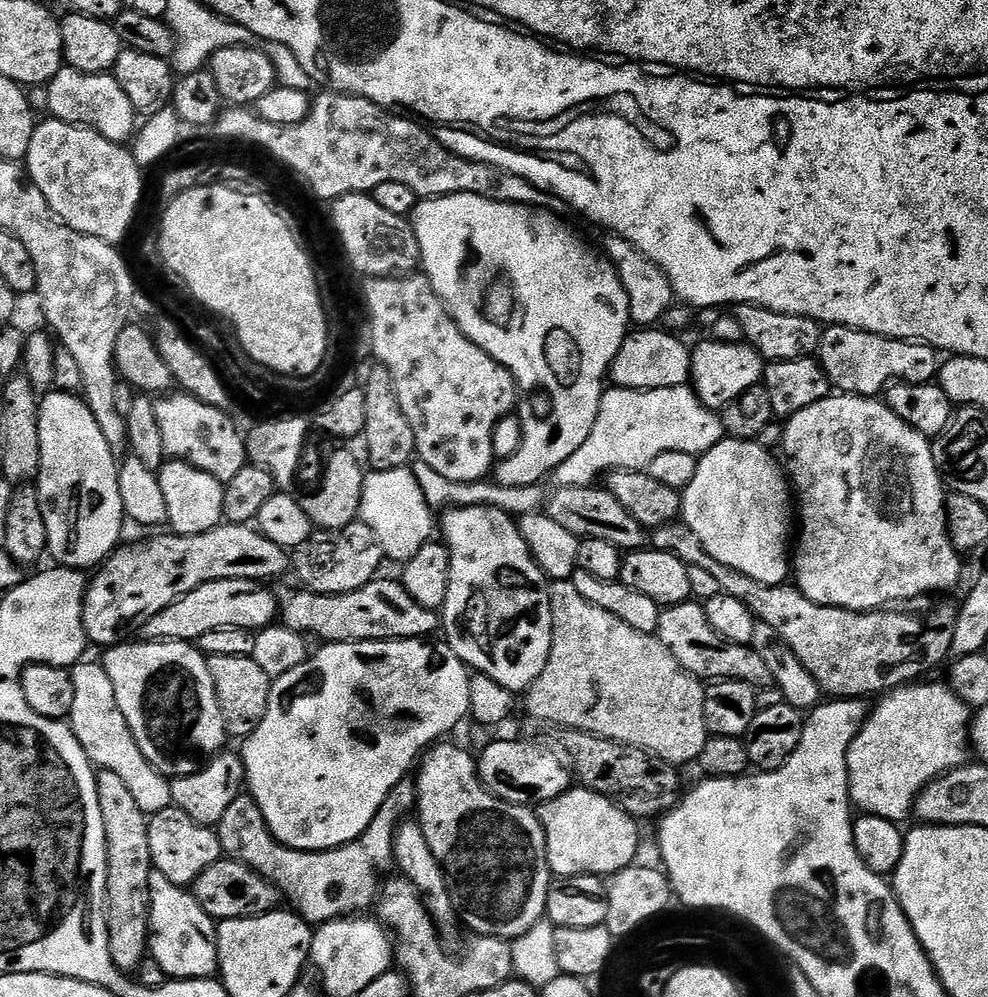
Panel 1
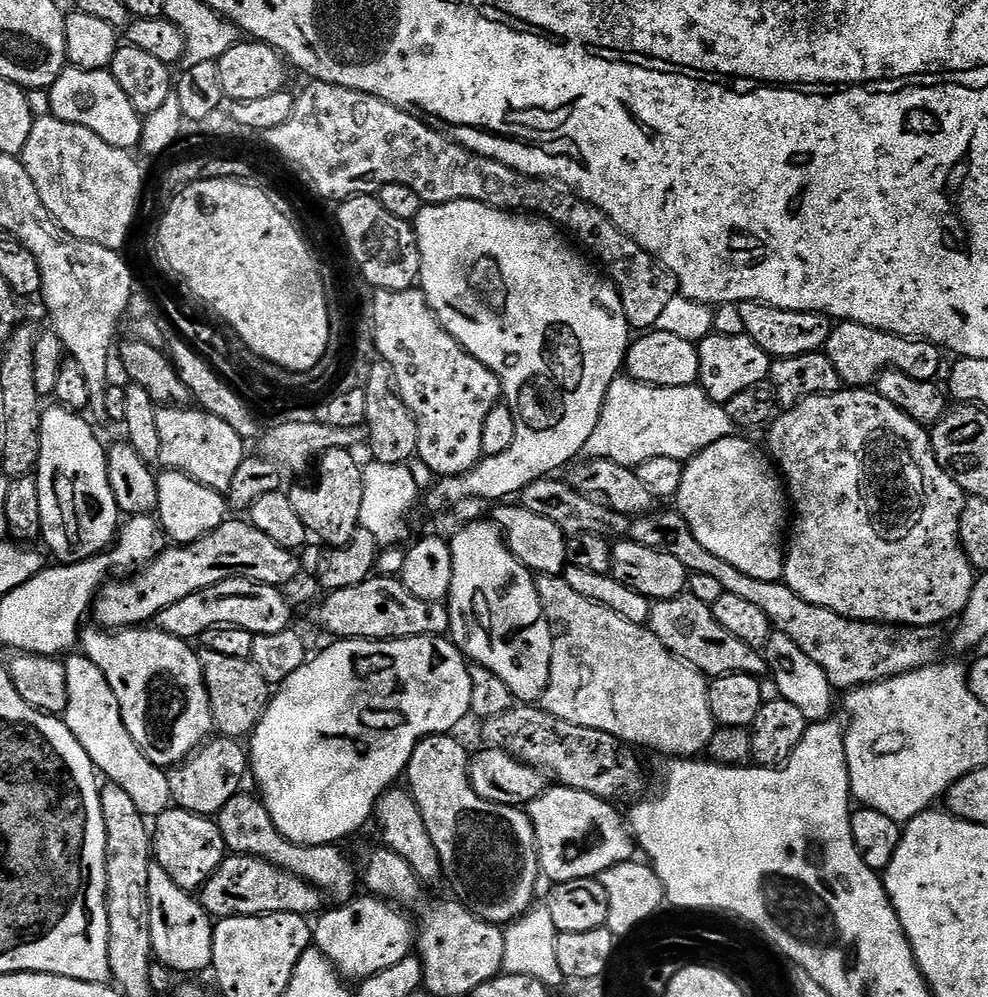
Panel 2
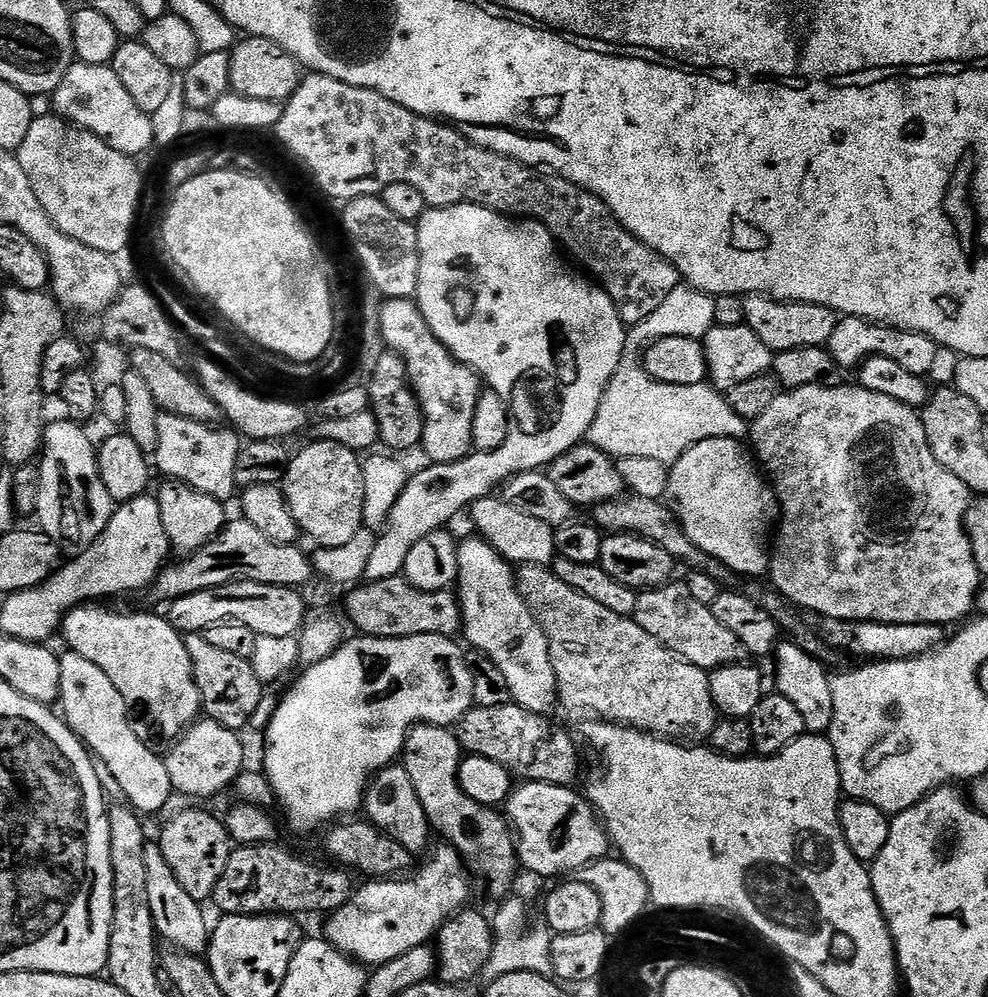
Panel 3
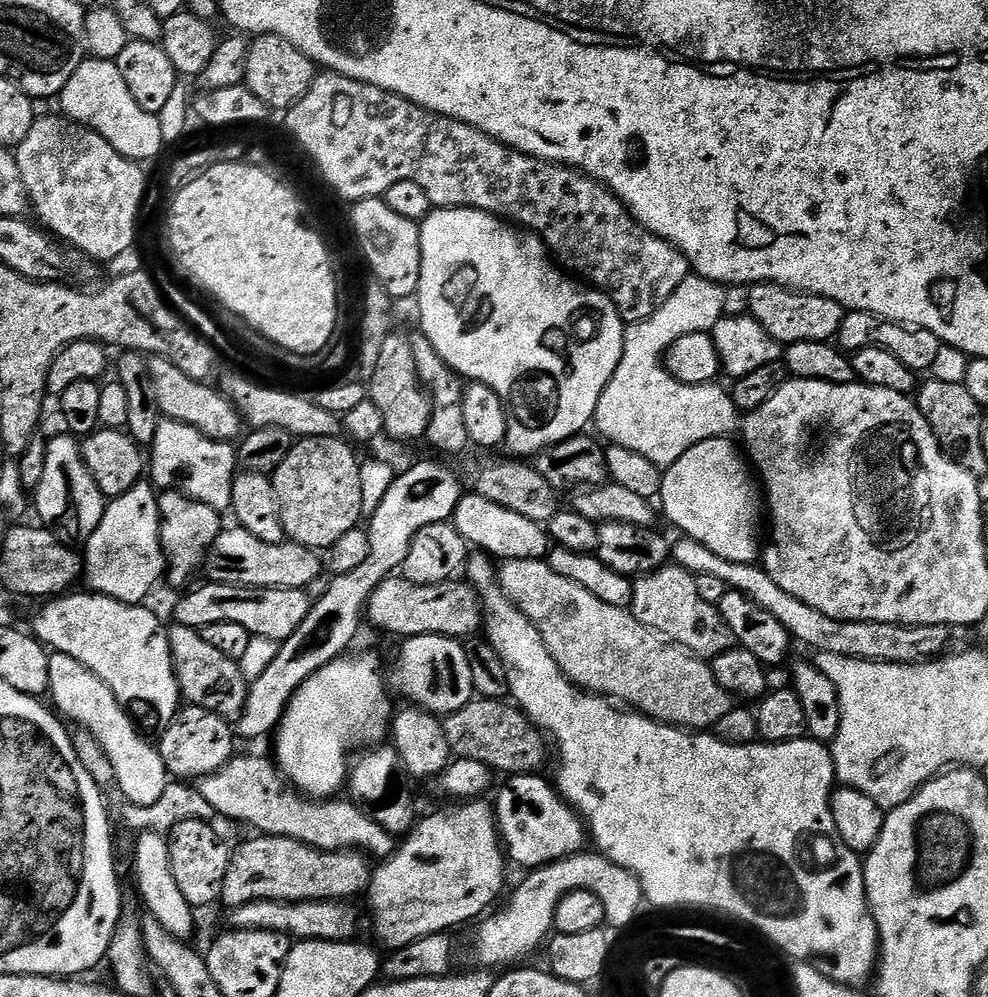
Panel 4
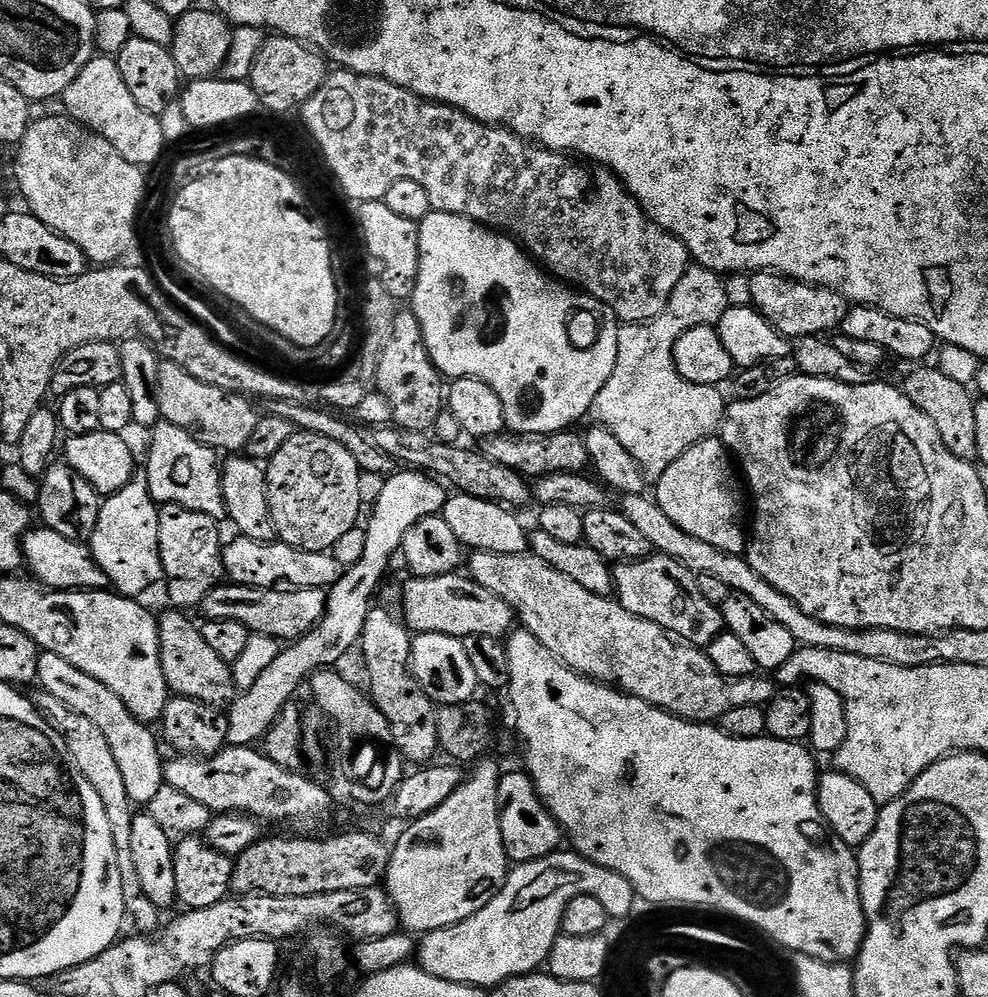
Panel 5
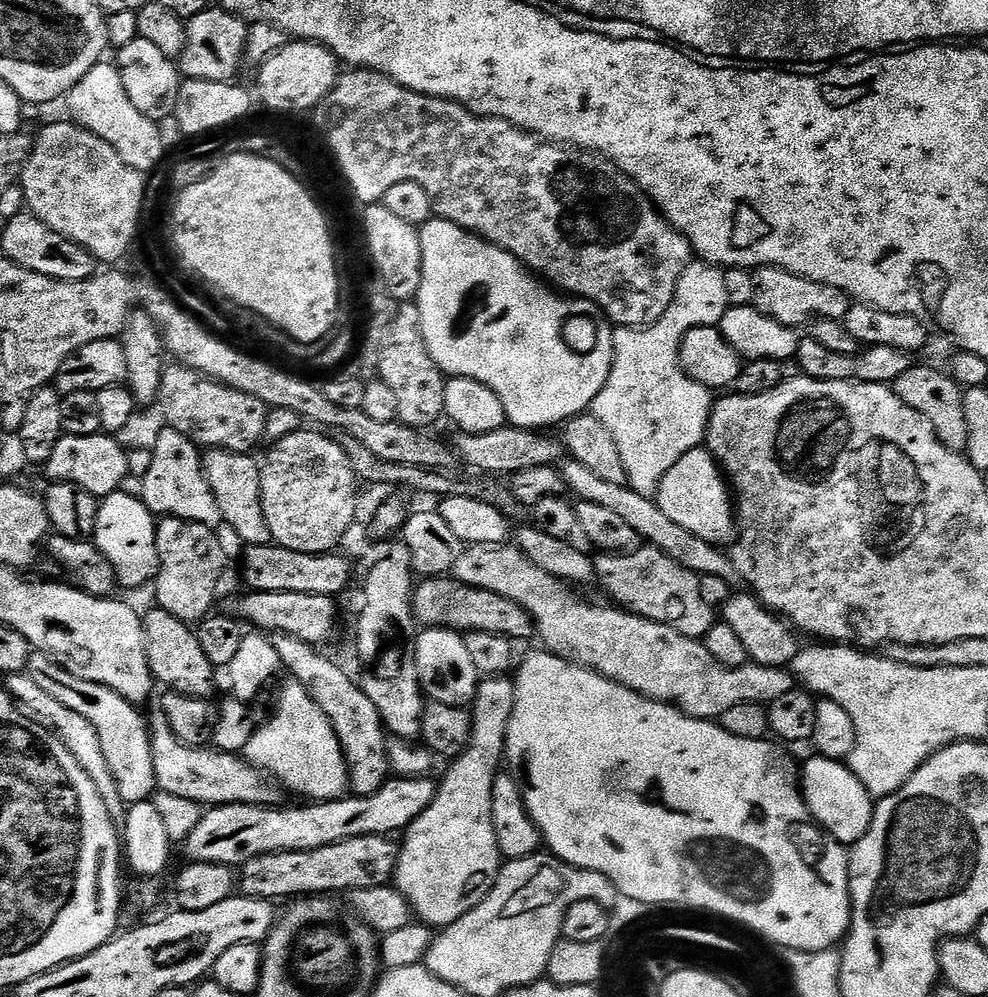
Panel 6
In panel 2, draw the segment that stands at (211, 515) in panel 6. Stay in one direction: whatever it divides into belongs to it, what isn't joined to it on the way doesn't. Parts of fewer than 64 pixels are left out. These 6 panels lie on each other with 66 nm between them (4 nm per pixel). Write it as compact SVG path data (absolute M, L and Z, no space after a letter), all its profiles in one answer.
M160 406L157 407L158 435L162 442L159 463L165 469L181 472L214 490L227 493L230 482L234 482L234 474L238 466L242 466L246 455L246 441L222 418L214 418L214 414L205 412L199 406Z

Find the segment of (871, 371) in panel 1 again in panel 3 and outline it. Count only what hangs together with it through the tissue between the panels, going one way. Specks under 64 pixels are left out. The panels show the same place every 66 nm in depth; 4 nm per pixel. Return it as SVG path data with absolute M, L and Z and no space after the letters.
M845 316L840 319L838 326L834 326L834 334L830 334L827 350L845 370L855 369L869 360L871 356L885 356L894 358L898 366L910 370L910 374L922 377L929 375L928 371L936 364L938 345L931 338L921 332L904 332L901 328L890 328L882 324L873 324L870 320L863 320L857 316Z

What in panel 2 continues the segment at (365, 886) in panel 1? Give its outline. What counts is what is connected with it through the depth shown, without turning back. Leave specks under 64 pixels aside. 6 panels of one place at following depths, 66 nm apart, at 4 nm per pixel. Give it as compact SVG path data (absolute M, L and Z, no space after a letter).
M247 790L237 792L234 798L230 798L230 802L226 802L226 806L222 806L219 816L215 817L215 822L218 830L222 830L222 842L226 842L229 853L262 858L302 878L307 884L313 884L331 899L333 896L333 901L347 902L353 899L357 891L356 884L358 885L358 872L353 861L351 864L339 852L341 849L331 844L302 846L290 842L278 830L278 826L274 826L274 818L270 818L270 810L266 810L264 801L259 795L252 793L251 796Z

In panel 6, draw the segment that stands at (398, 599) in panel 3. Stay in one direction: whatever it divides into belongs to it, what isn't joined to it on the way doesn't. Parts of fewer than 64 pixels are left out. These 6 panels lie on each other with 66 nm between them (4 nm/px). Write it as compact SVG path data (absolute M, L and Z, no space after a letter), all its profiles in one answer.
M447 575L424 578L415 585L412 611L417 625L425 629L446 628L461 634L490 632L506 636L513 642L528 640L537 635L535 620L518 602L502 598L502 594L494 594L490 590L471 588Z

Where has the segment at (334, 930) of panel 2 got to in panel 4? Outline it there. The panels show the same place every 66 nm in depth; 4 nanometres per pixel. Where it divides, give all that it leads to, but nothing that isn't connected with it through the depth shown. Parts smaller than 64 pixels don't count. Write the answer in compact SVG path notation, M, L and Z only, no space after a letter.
M477 798L461 803L453 812L440 812L425 820L423 817L403 837L396 851L375 865L372 880L368 883L366 899L376 907L376 916L380 919L376 924L377 938L388 950L395 950L439 932L447 933L452 930L448 928L456 928L467 920L483 917L493 907L492 900L498 899L504 888L504 864L506 856L502 851L496 814L487 799Z

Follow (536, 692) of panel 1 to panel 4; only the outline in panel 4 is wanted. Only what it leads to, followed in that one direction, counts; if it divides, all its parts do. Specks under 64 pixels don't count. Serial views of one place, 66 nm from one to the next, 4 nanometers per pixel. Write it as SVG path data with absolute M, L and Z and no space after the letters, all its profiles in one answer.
M547 559L505 560L498 568L498 583L508 601L526 618L530 618L530 622L534 622L542 634L546 650L550 650L554 662L558 662L564 677L585 693L619 702L649 716L651 720L685 730L715 729L716 723L734 708L733 697L722 690L722 686L718 686L707 659L695 656L653 628L642 626L642 622L638 622L638 618L634 618L628 608L601 602L599 598L594 598L594 594L590 594L590 590L582 590L578 582L562 578L562 574L556 573L548 565Z

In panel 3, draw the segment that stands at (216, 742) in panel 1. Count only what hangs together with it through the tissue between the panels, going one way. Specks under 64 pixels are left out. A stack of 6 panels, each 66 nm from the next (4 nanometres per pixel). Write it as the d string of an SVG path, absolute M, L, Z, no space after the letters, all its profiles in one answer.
M85 602L77 604L76 607L68 611L68 615L64 617L62 625L62 637L68 643L67 647L71 651L82 654L82 658L86 658L90 662L94 662L94 666L98 666L98 670L103 670L106 678L110 678L110 682L114 682L114 686L118 689L118 694L122 694L122 702L126 702L126 710L128 711L128 721L132 723L134 734L138 734L138 738L142 738L142 742L149 746L171 746L180 739L180 736L192 724L195 724L201 715L200 695L198 694L198 686L196 679L192 673L192 663L190 662L190 654L184 645L184 636L180 631L168 621L163 615L155 616L152 612L111 612L108 608L96 608L95 603Z

